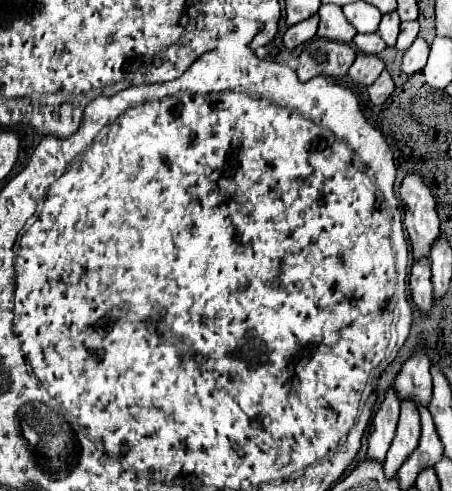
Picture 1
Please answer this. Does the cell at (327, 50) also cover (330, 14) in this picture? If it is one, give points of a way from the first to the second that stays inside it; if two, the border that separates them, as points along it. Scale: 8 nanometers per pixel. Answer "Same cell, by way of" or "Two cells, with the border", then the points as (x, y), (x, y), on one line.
Two cells, with the border (316, 36), (325, 39), (330, 39), (333, 41), (342, 41), (348, 44), (352, 44)

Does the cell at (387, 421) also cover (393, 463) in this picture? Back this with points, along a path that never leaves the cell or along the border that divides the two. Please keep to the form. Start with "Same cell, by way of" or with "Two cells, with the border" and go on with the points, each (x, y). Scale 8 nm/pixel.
Two cells, with the border (383, 464), (387, 451), (395, 438), (400, 417), (400, 402)

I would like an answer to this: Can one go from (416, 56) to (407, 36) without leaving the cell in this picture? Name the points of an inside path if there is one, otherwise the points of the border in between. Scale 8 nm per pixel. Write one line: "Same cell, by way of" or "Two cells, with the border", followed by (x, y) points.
Two cells, with the border (404, 52), (407, 49), (409, 49), (409, 47), (411, 47), (411, 45), (413, 44), (413, 41), (415, 41), (416, 38), (418, 38)

